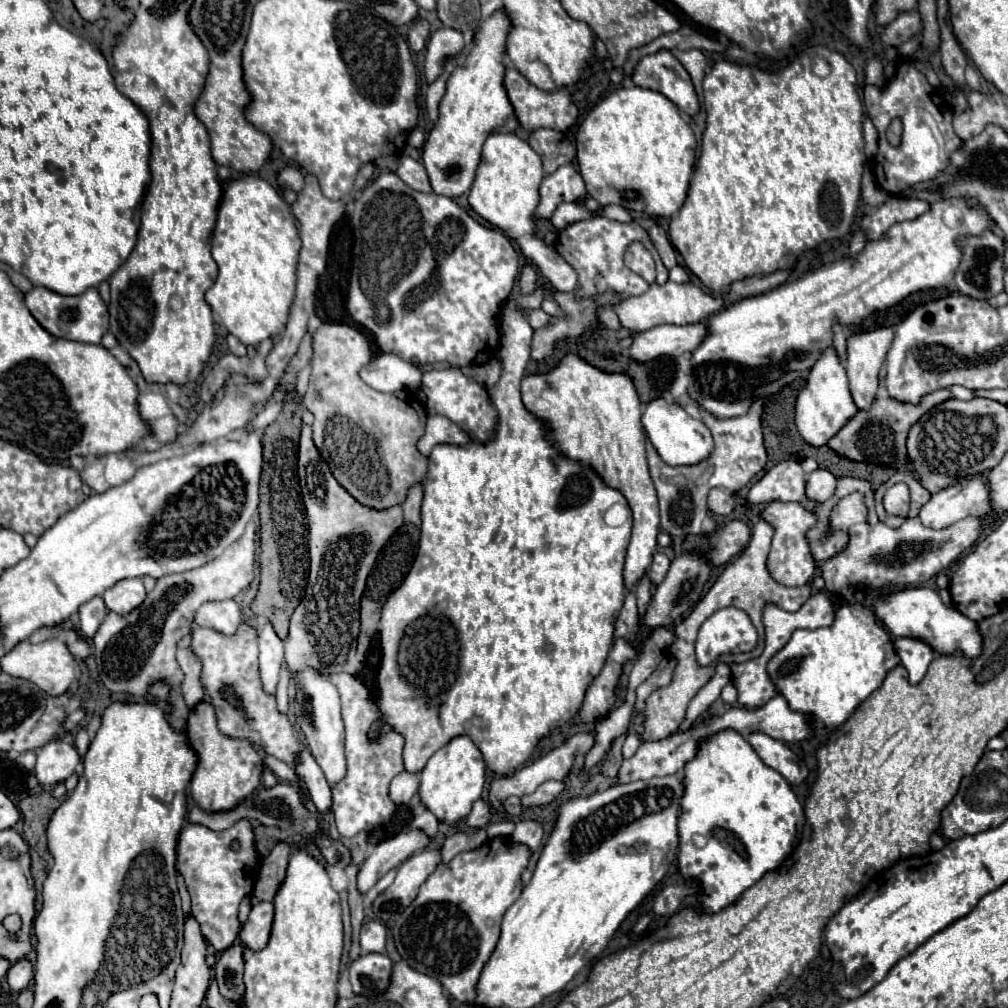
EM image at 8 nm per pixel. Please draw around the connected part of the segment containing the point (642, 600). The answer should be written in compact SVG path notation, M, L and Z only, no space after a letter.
M644 576L640 580L640 584L636 586L636 600L638 600L638 614L640 616L644 616L648 604L650 604L650 598L652 598L650 596L650 580L648 580L648 576Z

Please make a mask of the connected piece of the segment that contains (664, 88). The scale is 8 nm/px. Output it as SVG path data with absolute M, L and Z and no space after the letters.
M660 50L656 54L644 56L638 62L632 80L640 88L648 88L664 94L688 116L696 116L700 110L690 74L672 56L670 50Z

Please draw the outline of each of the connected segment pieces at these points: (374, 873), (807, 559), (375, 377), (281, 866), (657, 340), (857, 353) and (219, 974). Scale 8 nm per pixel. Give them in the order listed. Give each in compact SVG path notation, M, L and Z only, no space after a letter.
M406 830L398 836L380 842L374 848L374 854L362 862L358 870L358 892L366 894L380 876L384 876L390 868L396 868L414 852L424 850L430 844L428 836L422 830Z
M770 502L762 510L762 518L774 528L772 548L770 548L770 556L766 562L770 576L782 586L804 586L804 584L808 584L814 578L816 560L812 556L806 532L818 522L816 514L800 502Z
M380 354L360 372L362 380L378 392L396 392L396 390L420 390L422 372L418 366L404 362L394 354Z
M280 842L272 848L270 856L266 856L262 860L258 880L256 880L256 886L252 890L252 904L274 898L278 886L284 880L288 858L290 858L290 846L286 842Z
M662 324L652 330L636 334L628 356L636 362L650 362L660 356L680 356L684 352L692 352L700 346L706 336L704 324L688 324L674 326Z
M876 328L872 332L854 334L848 338L846 372L858 410L870 410L876 398L878 372L886 360L892 338L894 332L890 328Z
M232 944L226 948L214 966L214 978L218 982L220 994L230 1002L240 1002L244 994L244 958L242 958L242 944Z

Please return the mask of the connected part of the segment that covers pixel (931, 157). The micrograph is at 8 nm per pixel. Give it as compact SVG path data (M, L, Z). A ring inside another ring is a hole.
M910 60L898 68L894 80L888 82L886 90L878 86L866 86L864 106L878 130L878 154L874 160L874 172L878 184L890 194L900 194L902 190L916 186L918 182L934 180L950 164L950 154L964 144L952 128L950 104L938 94L936 88L928 84L926 76L916 70ZM896 116L904 124L902 144L898 148L890 146L886 140L886 128Z

